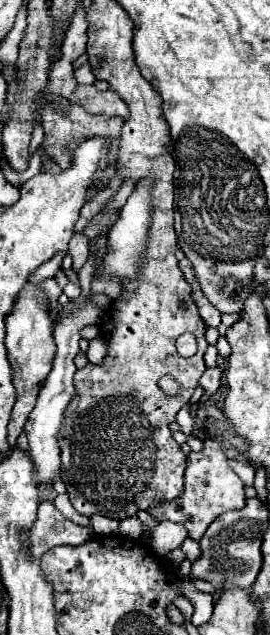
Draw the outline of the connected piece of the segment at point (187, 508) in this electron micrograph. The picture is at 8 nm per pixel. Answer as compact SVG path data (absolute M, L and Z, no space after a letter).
M208 439L204 441L206 447L198 455L188 455L188 467L184 475L184 493L182 497L176 497L174 501L166 501L166 505L158 505L158 509L150 509L150 513L158 521L174 521L182 523L188 529L188 535L192 539L200 539L208 525L222 513L232 511L232 509L242 509L246 503L244 495L244 483L242 479L230 469L228 465L228 455L224 449Z

